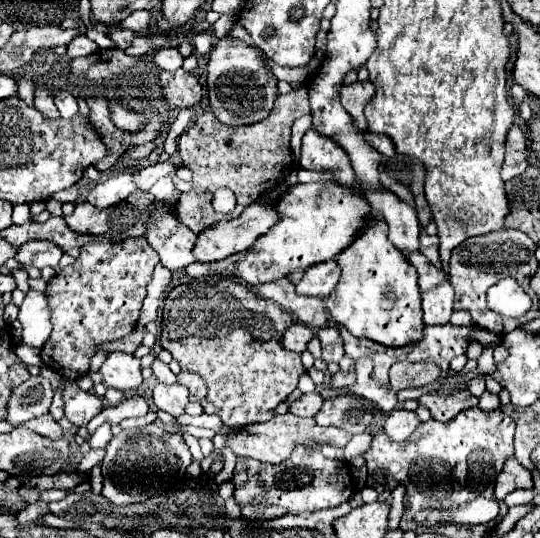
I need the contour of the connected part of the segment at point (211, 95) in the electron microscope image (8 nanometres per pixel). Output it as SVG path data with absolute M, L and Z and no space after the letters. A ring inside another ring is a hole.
M234 36L220 38L208 56L208 100L214 116L228 126L244 126L264 120L278 96L278 78L266 66L260 48Z

